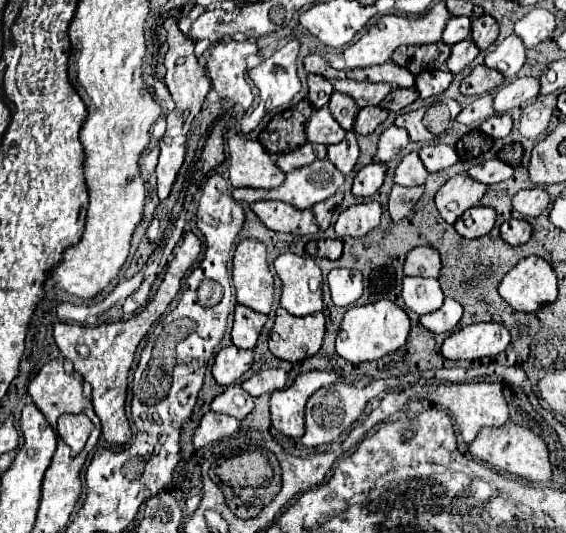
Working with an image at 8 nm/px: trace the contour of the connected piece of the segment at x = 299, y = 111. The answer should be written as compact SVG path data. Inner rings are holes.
M301 100L289 110L275 114L267 128L261 132L259 142L269 154L283 154L303 146L307 142L305 124L311 114L313 106L309 104L309 100Z

